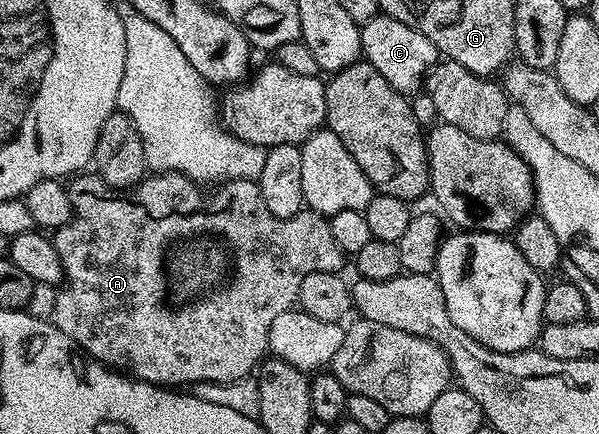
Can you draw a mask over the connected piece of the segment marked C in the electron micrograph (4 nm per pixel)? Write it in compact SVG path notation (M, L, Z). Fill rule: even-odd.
M374 16L369 23L362 25L361 46L363 56L377 66L377 71L385 77L385 82L393 86L393 90L404 94L415 94L424 87L427 72L440 59L440 52L413 26L405 26L405 22L397 22L392 16Z

